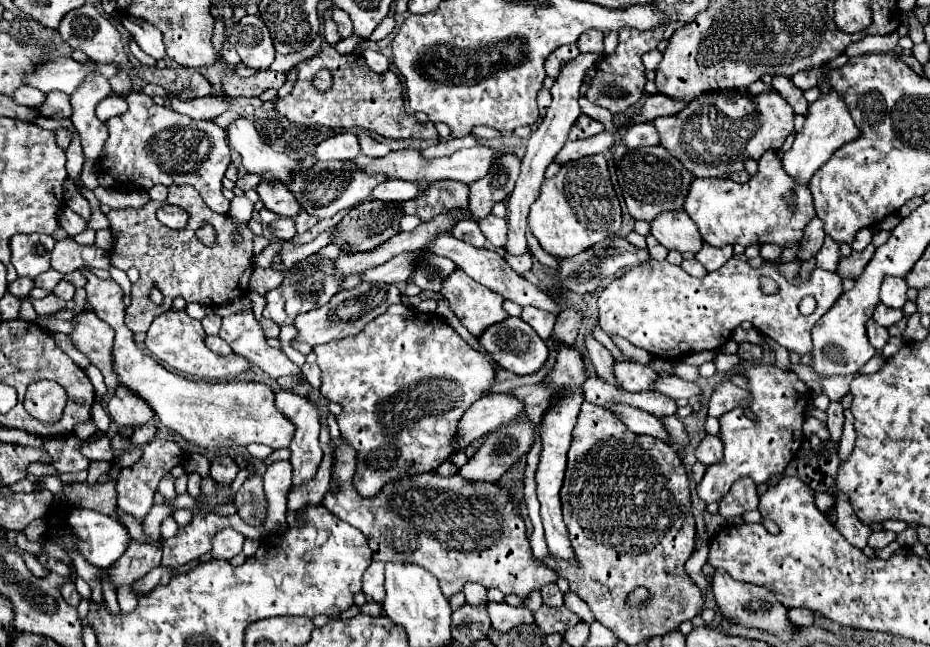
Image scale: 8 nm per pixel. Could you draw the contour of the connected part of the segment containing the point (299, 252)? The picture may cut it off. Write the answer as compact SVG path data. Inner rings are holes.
M328 229L328 231L320 233L314 241L304 243L304 245L296 245L296 243L292 243L292 241L280 241L280 253L278 253L280 261L272 263L272 269L276 269L276 271L288 271L294 263L298 263L298 261L310 257L312 253L320 251L322 247L334 243L334 239L332 239L334 233L332 233L332 231L334 231L334 229Z

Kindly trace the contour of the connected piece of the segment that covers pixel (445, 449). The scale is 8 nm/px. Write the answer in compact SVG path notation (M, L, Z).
M402 303L398 305L390 305L390 309L382 315L376 317L374 321L370 321L370 325L366 325L366 329L362 329L362 333L358 337L348 337L342 341L332 341L326 345L318 345L318 349L314 349L316 357L318 357L318 367L322 369L322 395L330 401L338 401L342 405L342 413L336 417L336 423L340 427L342 439L346 439L346 443L350 447L354 447L356 451L356 473L354 473L354 489L358 491L360 497L376 497L380 493L380 489L396 479L402 479L404 475L420 475L420 473L428 473L434 471L440 463L444 463L450 457L450 445L454 445L454 429L458 423L458 417L462 417L462 413L476 401L482 397L482 393L494 383L494 369L490 365L490 361L474 351L442 317L438 317L436 313L420 313L416 307L406 307Z

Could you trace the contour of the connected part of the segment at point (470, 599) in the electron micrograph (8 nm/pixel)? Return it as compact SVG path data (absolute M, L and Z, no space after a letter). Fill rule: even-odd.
M468 583L466 589L464 589L464 595L466 595L466 603L472 605L472 607L482 607L482 605L488 603L486 589L480 587L478 583Z

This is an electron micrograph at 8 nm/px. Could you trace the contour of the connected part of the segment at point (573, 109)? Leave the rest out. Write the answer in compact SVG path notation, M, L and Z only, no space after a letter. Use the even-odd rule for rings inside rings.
M576 57L572 61L568 61L566 65L562 65L560 69L560 75L556 77L550 93L552 93L552 105L546 113L546 117L542 119L542 123L538 125L538 129L530 135L528 139L528 149L526 149L526 155L522 159L522 171L520 171L520 177L516 181L516 187L508 199L508 221L510 221L510 237L508 237L508 245L504 247L506 253L512 253L512 255L520 255L520 253L526 253L526 229L528 229L528 209L530 209L530 203L538 197L538 189L544 181L544 171L546 167L554 161L554 157L558 155L558 151L562 149L562 145L566 143L568 139L568 131L570 127L576 123L576 119L580 117L580 105L578 105L578 99L580 99L580 85L586 77L586 71L588 69L594 69L596 63L600 61L600 57Z

